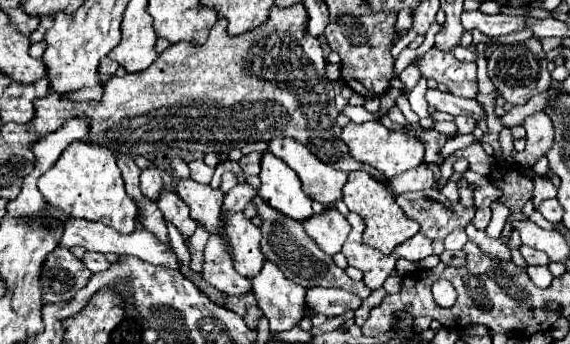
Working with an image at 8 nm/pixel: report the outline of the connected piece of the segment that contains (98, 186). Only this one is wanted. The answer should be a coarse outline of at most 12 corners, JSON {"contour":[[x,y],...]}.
{"contour":[[69,144],[39,178],[49,206],[137,228],[115,156]]}

